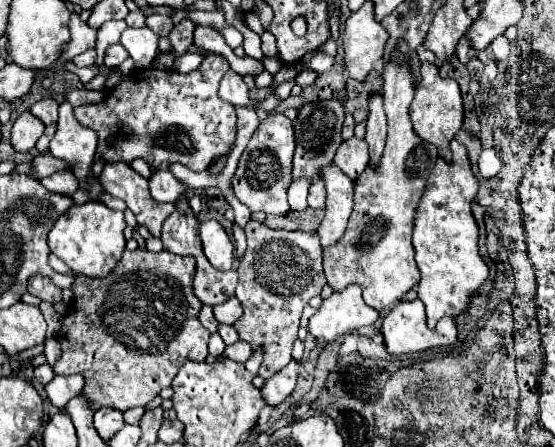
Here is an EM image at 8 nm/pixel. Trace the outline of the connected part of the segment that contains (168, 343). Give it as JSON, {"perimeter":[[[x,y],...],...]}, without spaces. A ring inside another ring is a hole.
{"perimeter":[[[125,251],[117,267],[101,279],[91,279],[77,275],[73,283],[73,303],[63,315],[61,337],[67,343],[61,343],[63,355],[53,365],[55,375],[63,373],[81,373],[85,377],[83,395],[93,401],[93,409],[111,407],[117,411],[127,411],[133,407],[145,407],[151,403],[161,389],[171,387],[173,377],[177,375],[185,359],[205,361],[209,331],[201,327],[199,311],[203,303],[193,293],[193,275],[197,261],[195,257],[177,257],[169,251]]]}

